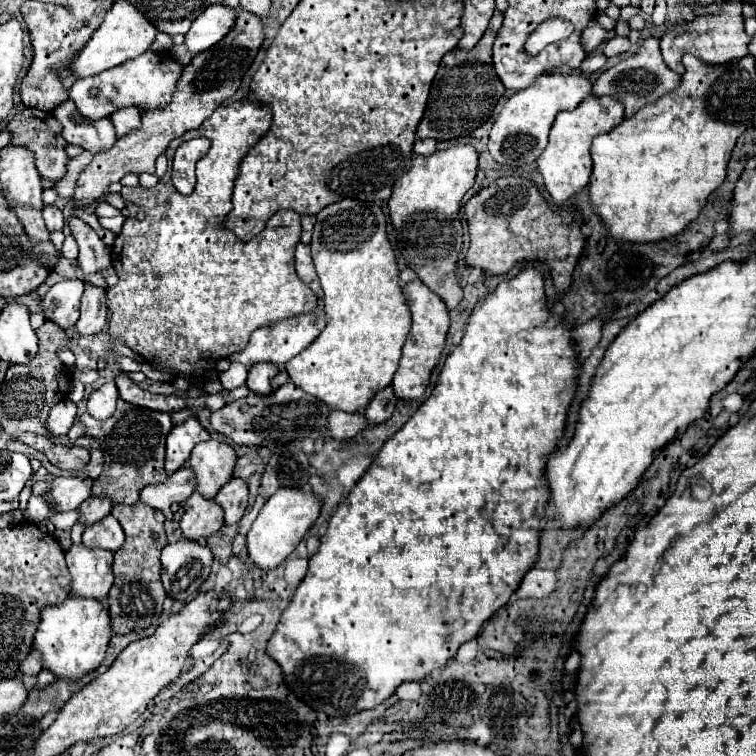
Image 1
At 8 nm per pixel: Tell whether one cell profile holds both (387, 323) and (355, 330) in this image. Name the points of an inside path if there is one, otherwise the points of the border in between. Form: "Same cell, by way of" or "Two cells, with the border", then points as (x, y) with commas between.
Same cell, by way of (371, 327)

